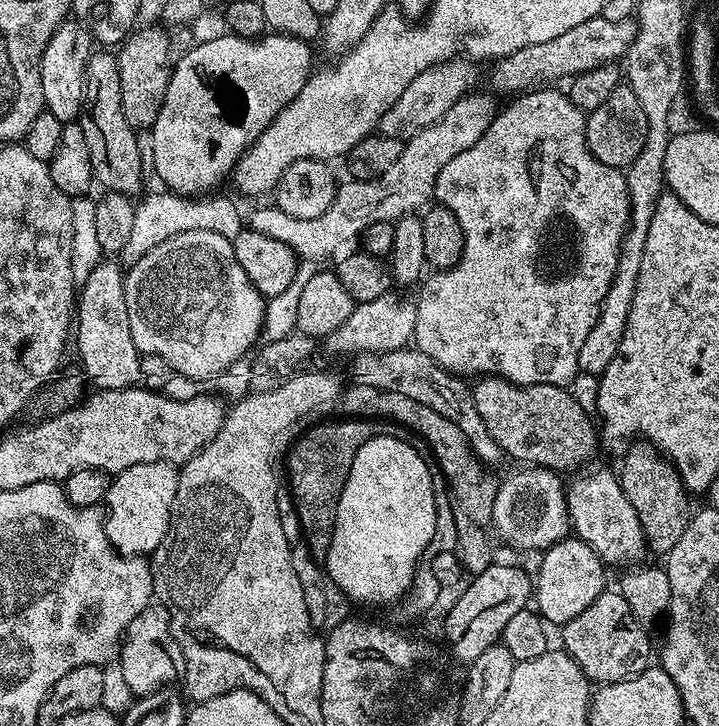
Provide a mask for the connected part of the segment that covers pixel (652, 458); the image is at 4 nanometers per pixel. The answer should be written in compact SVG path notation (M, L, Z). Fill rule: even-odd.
M633 442L628 445L628 451L623 453L624 460L618 467L618 479L622 486L622 494L626 494L626 502L634 506L638 514L638 522L642 522L642 534L649 553L667 554L674 550L678 538L686 530L690 519L688 512L689 493L675 466L666 456L661 456L655 446L647 442Z

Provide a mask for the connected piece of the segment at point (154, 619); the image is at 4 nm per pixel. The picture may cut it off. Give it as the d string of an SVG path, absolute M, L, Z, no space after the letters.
M149 602L130 622L124 631L124 639L118 653L118 662L122 666L122 675L130 685L130 690L137 696L146 696L160 688L175 685L184 671L184 655L172 633L170 614L159 602Z

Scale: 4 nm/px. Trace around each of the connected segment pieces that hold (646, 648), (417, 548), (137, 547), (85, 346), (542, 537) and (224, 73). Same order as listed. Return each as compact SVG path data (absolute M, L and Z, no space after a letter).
M605 590L601 596L594 598L594 602L590 602L590 606L586 606L586 610L582 610L582 614L578 614L578 618L563 625L562 632L564 632L563 651L567 652L570 658L574 658L582 674L593 685L603 686L622 682L649 667L648 655L652 652L652 644L648 641L649 629L632 613L626 598L622 598L619 591Z
M387 434L371 437L354 455L340 501L337 502L334 538L326 561L329 578L349 601L388 604L392 600L392 604L409 591L435 526L434 482L424 458L425 453L421 449Z
M138 462L138 466L130 466L111 477L104 529L120 555L147 557L155 552L168 529L179 477L177 465L166 462Z
M101 262L96 264L78 292L74 340L76 336L78 354L87 374L85 377L99 391L135 387L141 381L141 355L130 333L124 277L123 267Z
M520 466L496 488L496 497L492 507L492 528L495 535L505 540L512 548L521 548L524 552L547 550L570 532L568 519L568 497L566 484L559 480L551 468L539 466Z
M223 34L224 36L216 36L213 40L204 40L193 43L192 48L182 59L175 61L172 69L172 76L168 80L168 89L166 90L166 98L162 102L162 110L158 110L158 118L151 126L150 135L152 135L152 160L150 156L150 164L156 167L156 172L160 175L160 180L167 191L176 193L179 196L187 198L196 198L201 194L211 193L224 179L233 175L236 163L240 157L247 152L248 147L258 139L262 134L262 130L266 130L266 126L270 126L270 122L274 122L274 118L279 112L288 105L294 97L302 90L302 86L306 86L308 77L314 71L312 65L312 52L309 41L299 40L293 36L282 36L279 34L264 34L255 40L247 40L241 36L233 36L231 34Z

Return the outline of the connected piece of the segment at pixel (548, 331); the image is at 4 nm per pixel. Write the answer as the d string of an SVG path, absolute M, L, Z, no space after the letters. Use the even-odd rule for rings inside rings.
M544 86L539 90L525 91L513 99L516 101L509 108L501 107L486 134L482 134L482 138L478 138L470 150L462 150L462 154L450 158L436 179L435 203L449 208L454 218L458 218L464 235L464 249L457 264L452 268L433 271L432 277L419 285L420 297L414 300L414 344L422 354L434 358L436 364L464 378L500 376L511 384L571 385L578 371L578 350L582 350L582 342L586 342L586 334L590 334L598 318L606 290L610 290L610 282L616 273L618 250L628 228L628 182L625 173L594 158L586 142L585 113L574 106L574 102L570 102L567 94L555 92L552 88L555 87Z

